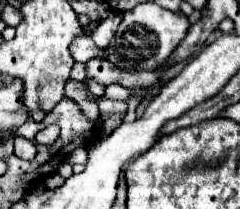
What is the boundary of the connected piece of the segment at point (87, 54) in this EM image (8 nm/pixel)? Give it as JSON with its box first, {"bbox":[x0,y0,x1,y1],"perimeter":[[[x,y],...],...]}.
{"bbox":[70,23,106,63],"perimeter":[[[90,23],[88,27],[84,27],[84,35],[78,35],[72,43],[70,43],[70,53],[72,57],[78,61],[78,63],[88,63],[90,59],[94,57],[100,57],[100,59],[106,59],[104,55],[104,49],[100,49],[86,33],[94,31],[98,27],[98,23]]]}

